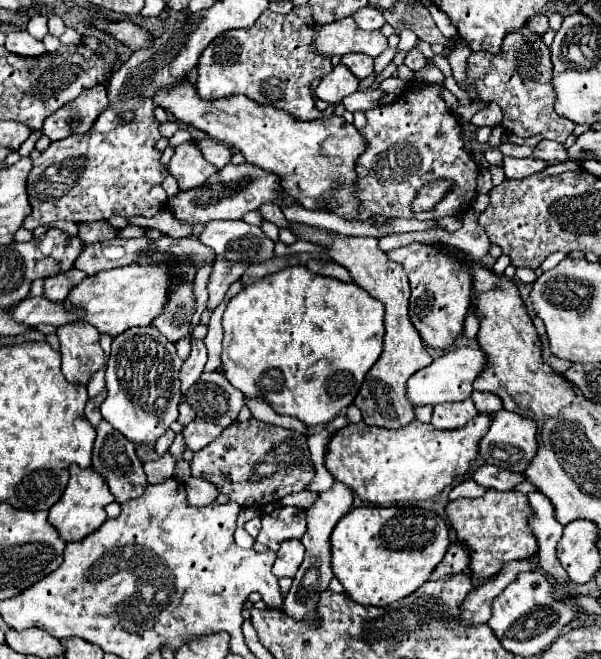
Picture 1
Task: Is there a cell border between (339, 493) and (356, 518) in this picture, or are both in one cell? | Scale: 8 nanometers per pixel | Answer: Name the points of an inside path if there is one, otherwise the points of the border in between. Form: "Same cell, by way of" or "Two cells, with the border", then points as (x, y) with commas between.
Two cells, with the border (334, 576), (330, 538), (335, 525), (352, 508)

